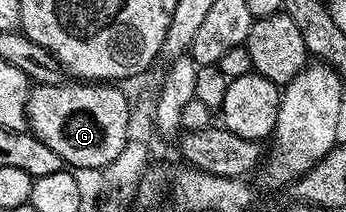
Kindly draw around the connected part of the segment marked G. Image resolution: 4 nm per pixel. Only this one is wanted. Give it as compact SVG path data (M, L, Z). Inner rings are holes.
M65 82L63 84L37 84L29 91L28 94L28 128L32 135L38 137L42 142L46 142L46 146L50 146L50 150L55 150L58 158L64 160L65 165L71 166L73 169L80 168L100 168L107 169L110 162L114 162L114 158L118 158L118 154L122 154L122 150L128 141L126 134L126 126L130 118L130 96L123 92L123 87L117 86L112 82Z

